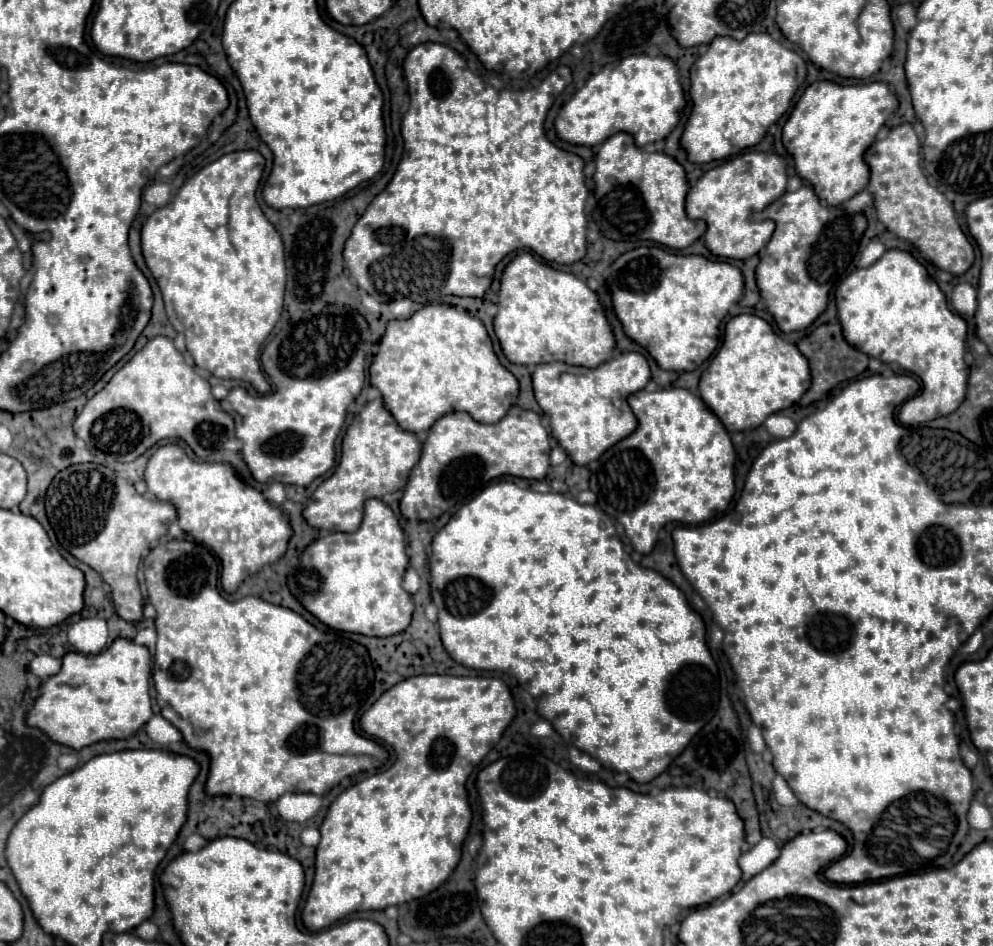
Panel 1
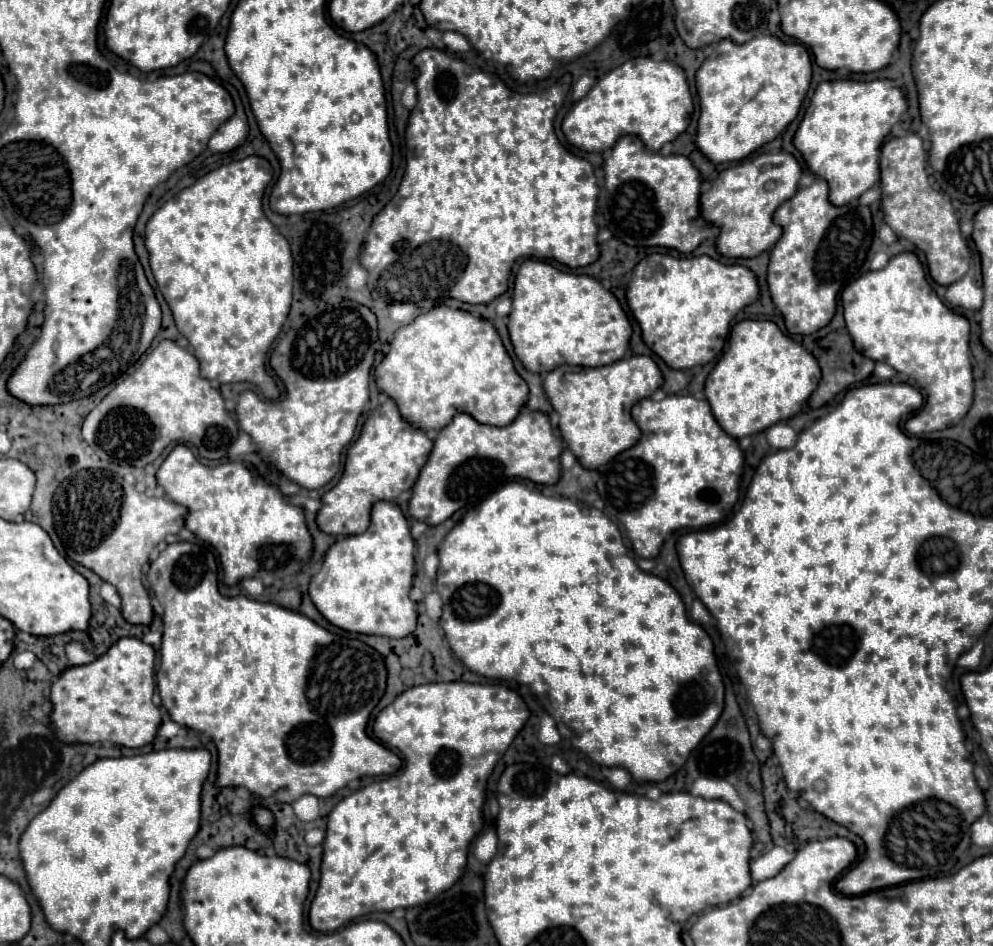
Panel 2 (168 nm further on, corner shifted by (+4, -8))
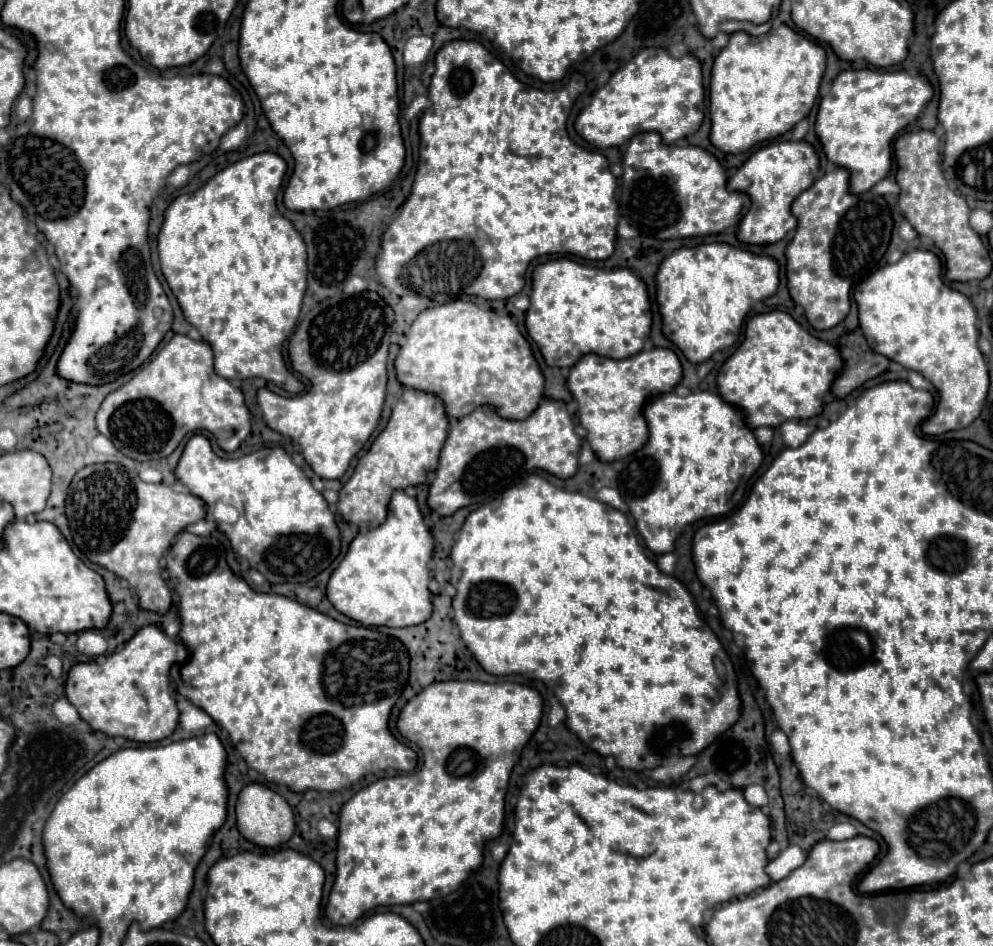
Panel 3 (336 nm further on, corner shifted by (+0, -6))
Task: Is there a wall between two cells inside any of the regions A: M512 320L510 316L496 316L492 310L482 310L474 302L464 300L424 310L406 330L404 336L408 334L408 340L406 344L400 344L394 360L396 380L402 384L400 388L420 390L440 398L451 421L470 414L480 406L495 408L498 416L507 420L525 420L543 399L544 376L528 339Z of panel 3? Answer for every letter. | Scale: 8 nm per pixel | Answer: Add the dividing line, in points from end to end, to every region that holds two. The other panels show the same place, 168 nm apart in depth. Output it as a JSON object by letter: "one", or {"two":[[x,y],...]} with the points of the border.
{"A":"one"}

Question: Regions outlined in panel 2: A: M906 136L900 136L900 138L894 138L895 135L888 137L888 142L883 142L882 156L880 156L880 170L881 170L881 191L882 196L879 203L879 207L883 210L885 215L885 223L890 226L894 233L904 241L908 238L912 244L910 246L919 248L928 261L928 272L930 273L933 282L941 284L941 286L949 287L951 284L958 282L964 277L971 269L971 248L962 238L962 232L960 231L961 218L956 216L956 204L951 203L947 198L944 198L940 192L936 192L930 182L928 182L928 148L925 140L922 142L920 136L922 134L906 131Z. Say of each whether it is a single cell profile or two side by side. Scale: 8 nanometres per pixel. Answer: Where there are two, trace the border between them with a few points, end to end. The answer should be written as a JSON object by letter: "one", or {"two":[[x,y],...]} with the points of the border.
{"A":"one"}

